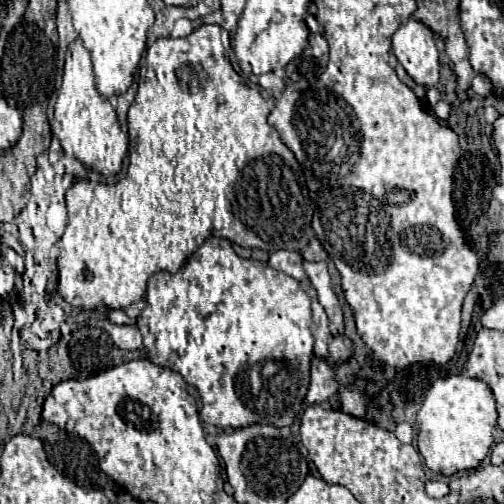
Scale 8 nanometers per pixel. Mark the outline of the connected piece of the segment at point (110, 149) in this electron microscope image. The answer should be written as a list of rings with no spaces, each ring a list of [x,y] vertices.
[[[81,39],[71,41],[65,55],[65,73],[55,103],[55,119],[61,123],[59,141],[67,153],[75,155],[81,163],[105,177],[115,175],[121,169],[128,153],[128,134],[121,131],[117,113],[107,97],[103,97],[95,87],[91,57]]]

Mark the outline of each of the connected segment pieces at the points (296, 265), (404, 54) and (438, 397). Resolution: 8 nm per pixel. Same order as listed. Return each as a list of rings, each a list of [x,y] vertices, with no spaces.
[[[275,251],[269,257],[269,265],[295,277],[295,279],[305,279],[305,271],[303,271],[303,257],[299,251]]]
[[[409,19],[391,37],[393,53],[415,83],[433,87],[439,81],[439,51],[433,31],[417,21]]]
[[[465,375],[437,379],[417,413],[417,447],[425,465],[445,477],[477,469],[493,445],[491,423],[497,423],[495,409],[493,393],[483,381]]]

